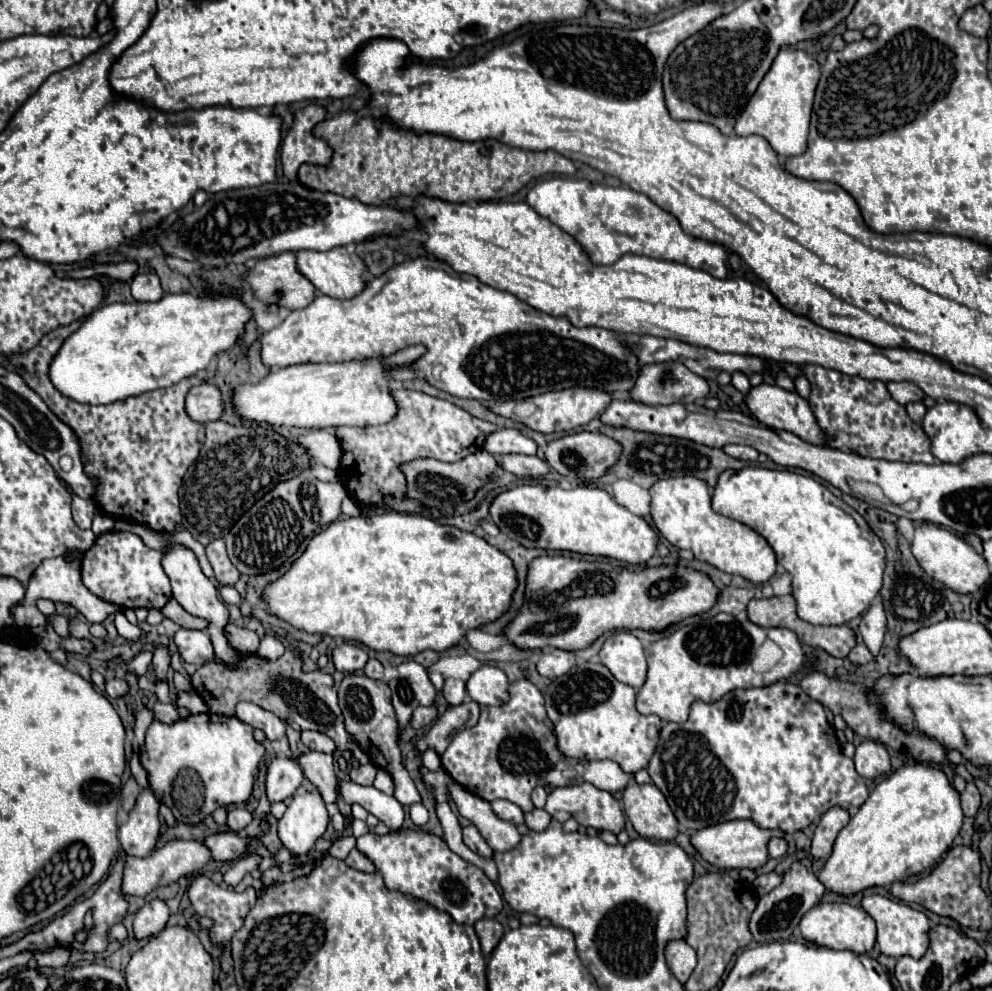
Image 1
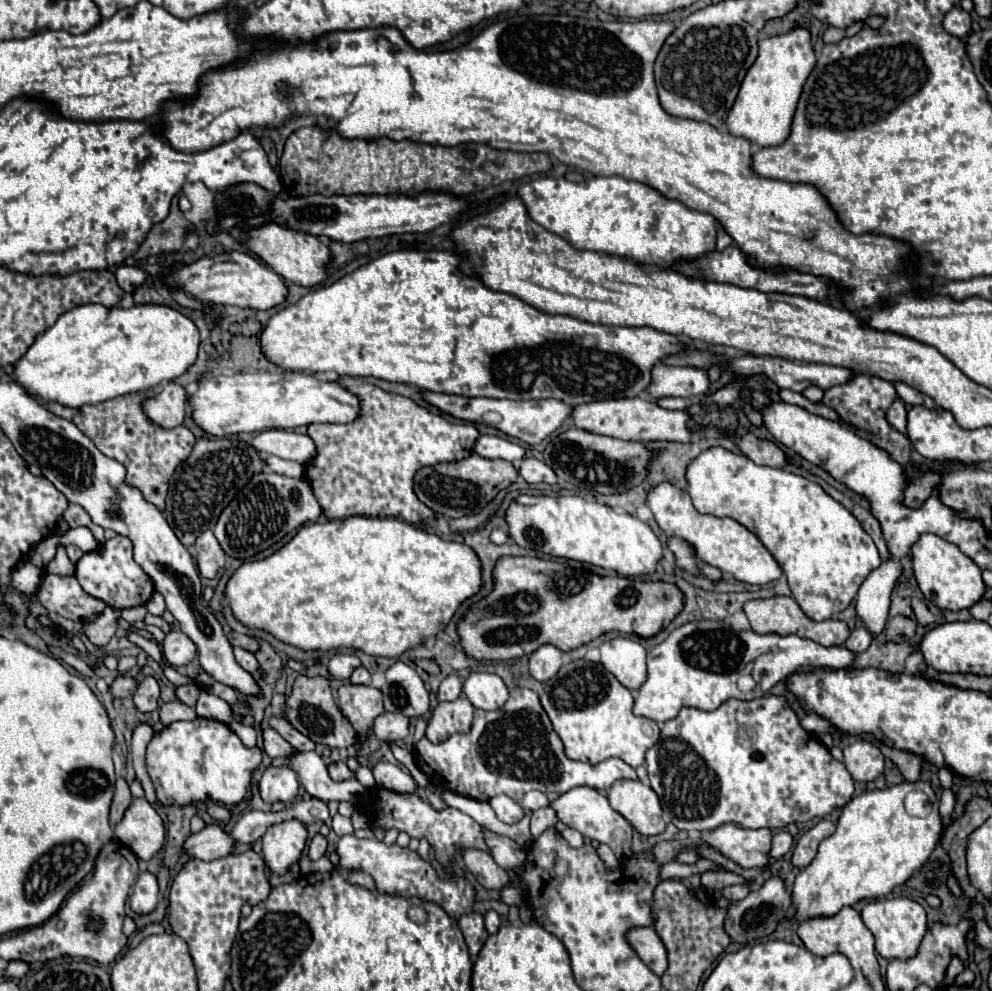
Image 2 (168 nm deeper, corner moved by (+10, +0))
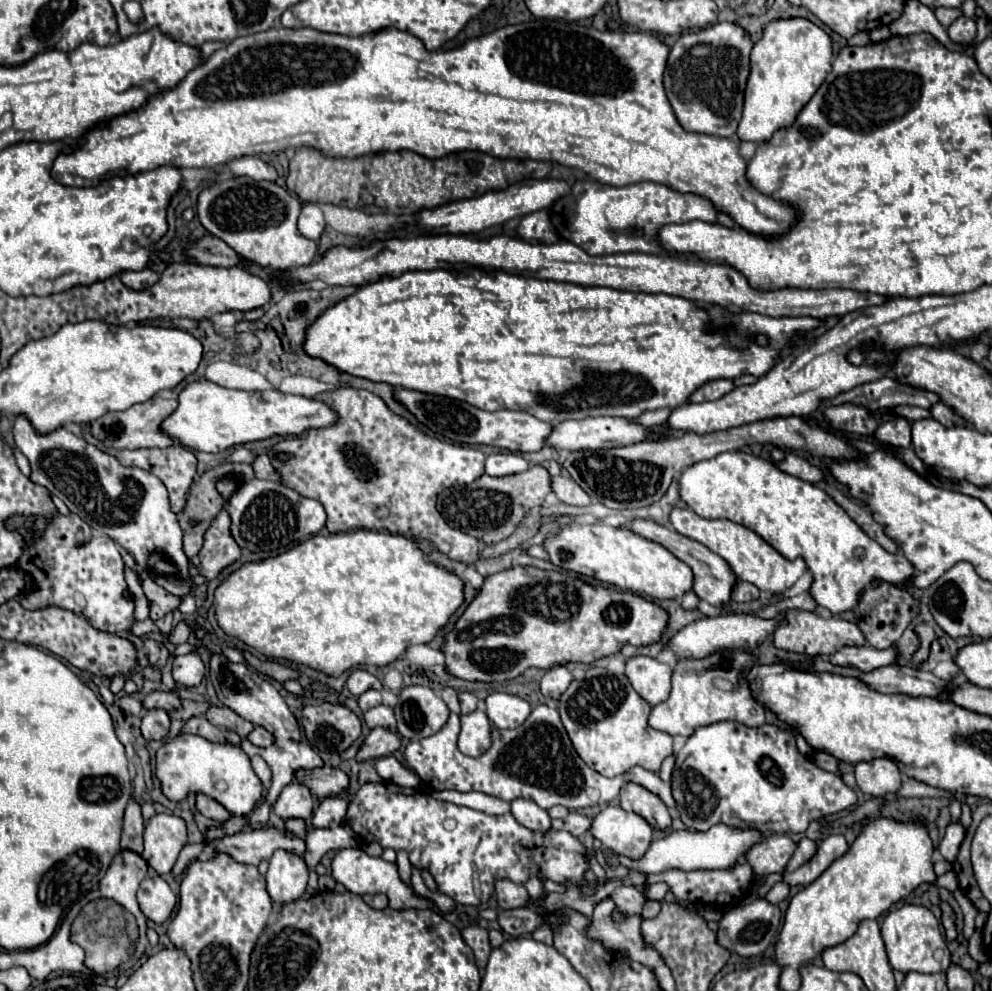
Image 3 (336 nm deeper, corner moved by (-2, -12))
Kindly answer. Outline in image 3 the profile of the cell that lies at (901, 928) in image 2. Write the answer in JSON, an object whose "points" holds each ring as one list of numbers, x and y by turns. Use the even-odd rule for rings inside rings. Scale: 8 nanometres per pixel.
{"points":[[906,904,894,912,888,912,880,928,882,928,882,940,886,944,890,966,894,970,904,974,908,972,936,974,950,968,952,954,944,942,944,936,940,934,940,922,928,908]]}

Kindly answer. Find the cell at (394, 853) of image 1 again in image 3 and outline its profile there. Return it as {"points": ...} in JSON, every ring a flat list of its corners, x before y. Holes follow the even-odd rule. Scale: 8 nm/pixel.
{"points":[[344,848,332,860,332,878,346,886,354,894,386,894,392,908,434,908,434,902,426,896,418,896,410,884,406,884,398,874,398,864,386,862,384,858,368,856,360,848]]}

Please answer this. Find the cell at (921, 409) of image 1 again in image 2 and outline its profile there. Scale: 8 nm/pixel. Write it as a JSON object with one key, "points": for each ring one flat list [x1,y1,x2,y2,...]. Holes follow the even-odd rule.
{"points":[[896,400,896,402,888,408,886,420,888,420,888,424,890,424,894,430,906,434,906,406,904,406,902,400]]}

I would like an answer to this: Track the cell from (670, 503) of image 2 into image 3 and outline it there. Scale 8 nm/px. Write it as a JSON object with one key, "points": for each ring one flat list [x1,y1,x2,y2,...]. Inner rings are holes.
{"points":[[672,508,670,512,670,522,676,532,682,536,688,536,712,552,716,552,720,558,726,560,726,564,732,568,732,572,744,580,760,588,762,592,772,592,772,594,782,594,786,592,806,570,806,564,802,558,796,560,786,560,780,552,776,552,768,542,764,542,756,532,752,532,746,526,734,524,730,520,704,520,690,508]]}

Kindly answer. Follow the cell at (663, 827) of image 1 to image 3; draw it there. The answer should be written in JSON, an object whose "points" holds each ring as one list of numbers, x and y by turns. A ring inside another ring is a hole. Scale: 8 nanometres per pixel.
{"points":[[628,782,628,784,622,786,622,790,620,790,620,806,626,812,636,812,644,820,648,820,648,824,654,830,666,832,670,828,670,824,672,824,670,812,664,806,664,802,656,794,648,792,646,788,642,788,638,784]]}

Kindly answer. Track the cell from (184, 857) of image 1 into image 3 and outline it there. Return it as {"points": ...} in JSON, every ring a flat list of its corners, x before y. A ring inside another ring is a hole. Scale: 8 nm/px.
{"points":[[262,828,262,830,238,832,238,834,232,834,232,836,212,840,212,842,206,844,206,848,198,856,198,860,212,860,220,852,224,852,240,864,258,866,260,860,270,860,270,856,278,848,292,850,296,854,304,854,304,842,302,840,290,840,286,836,286,830]]}

